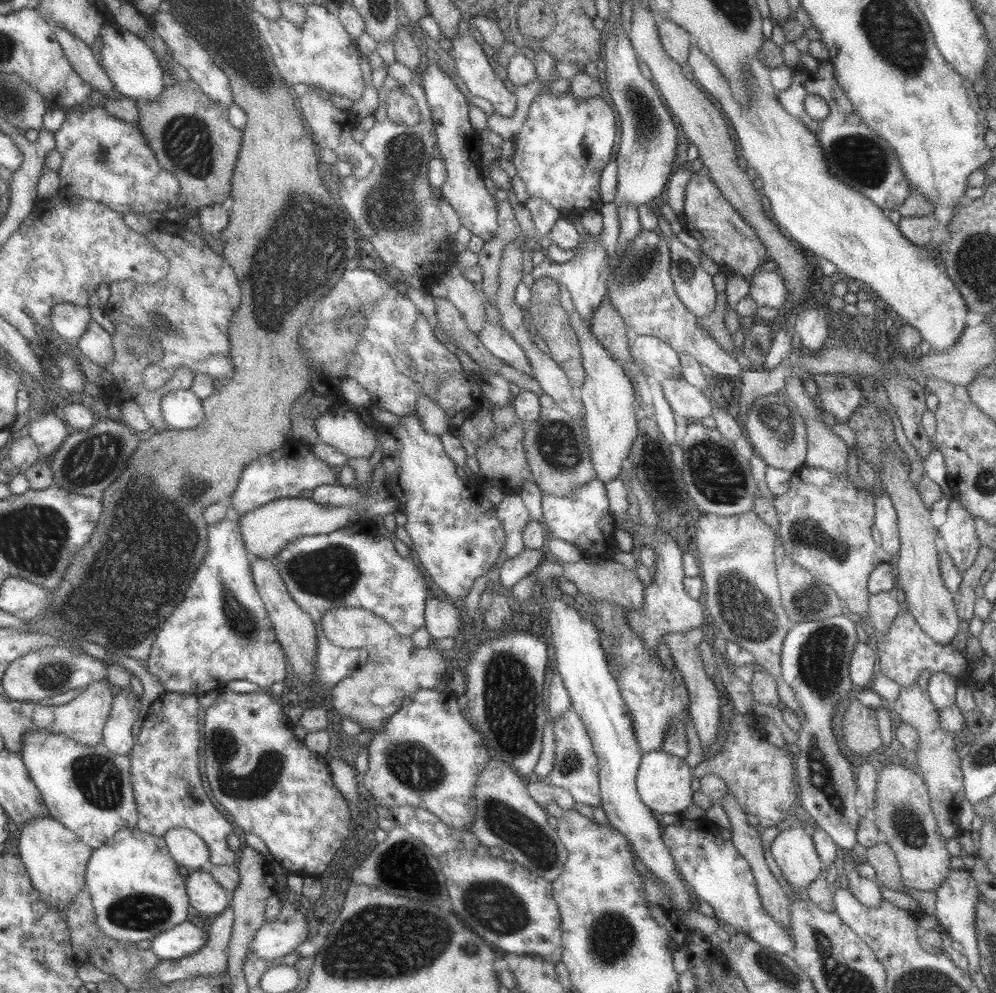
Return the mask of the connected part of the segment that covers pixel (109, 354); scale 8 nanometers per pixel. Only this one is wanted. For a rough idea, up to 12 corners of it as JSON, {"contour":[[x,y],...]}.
{"contour":[[95,320],[78,342],[93,363],[115,359],[112,335]]}

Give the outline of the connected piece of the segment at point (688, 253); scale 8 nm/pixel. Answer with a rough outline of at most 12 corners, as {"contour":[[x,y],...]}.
{"contour":[[675,234],[668,242],[670,278],[695,317],[714,310],[712,276]]}

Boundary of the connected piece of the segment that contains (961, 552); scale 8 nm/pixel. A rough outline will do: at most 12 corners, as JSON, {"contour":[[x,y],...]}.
{"contour":[[950,498],[938,534],[962,573],[978,552],[975,522]]}

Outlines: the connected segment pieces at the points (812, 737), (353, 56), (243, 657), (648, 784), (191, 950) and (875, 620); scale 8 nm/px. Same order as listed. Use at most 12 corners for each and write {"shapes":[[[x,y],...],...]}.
{"shapes":[[[847,613],[793,623],[781,678],[803,710],[798,810],[857,844],[855,772],[831,733],[852,689]],[[311,4],[301,28],[255,10],[280,74],[359,100],[367,84],[338,12]],[[239,523],[151,648],[167,692],[287,678]],[[664,751],[645,752],[638,798],[657,817],[692,804],[694,770]],[[186,921],[155,936],[160,959],[195,956],[207,931]],[[893,592],[869,595],[867,624],[887,632],[901,610]]]}

